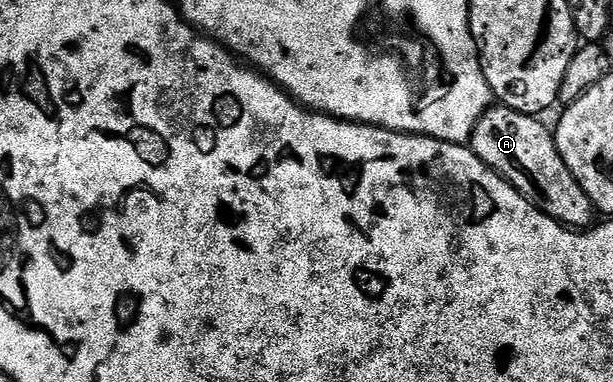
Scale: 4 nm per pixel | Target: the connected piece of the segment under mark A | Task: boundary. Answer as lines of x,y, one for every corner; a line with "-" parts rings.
491,104
490,108
482,114
474,125
474,132
470,134
468,142
470,149
482,160
489,169
495,169
498,174
508,182
516,191
520,191
542,212
547,213
552,219
556,219
561,225
579,231
593,226
596,221
596,210
584,187
576,183
576,175
568,171
568,163
560,155
560,151
554,142
553,132
537,116
520,111
512,111
506,105

